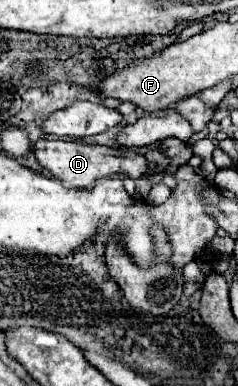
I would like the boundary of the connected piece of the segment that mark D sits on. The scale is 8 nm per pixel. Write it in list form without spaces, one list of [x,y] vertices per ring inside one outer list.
[[[40,138],[34,142],[32,148],[38,164],[46,168],[54,178],[62,180],[70,188],[90,188],[96,178],[114,174],[114,172],[124,172],[132,178],[138,178],[144,174],[146,168],[146,158],[134,152],[124,152],[120,148],[108,148],[108,146],[98,146],[98,144],[84,144],[78,140],[62,140],[62,138]]]

